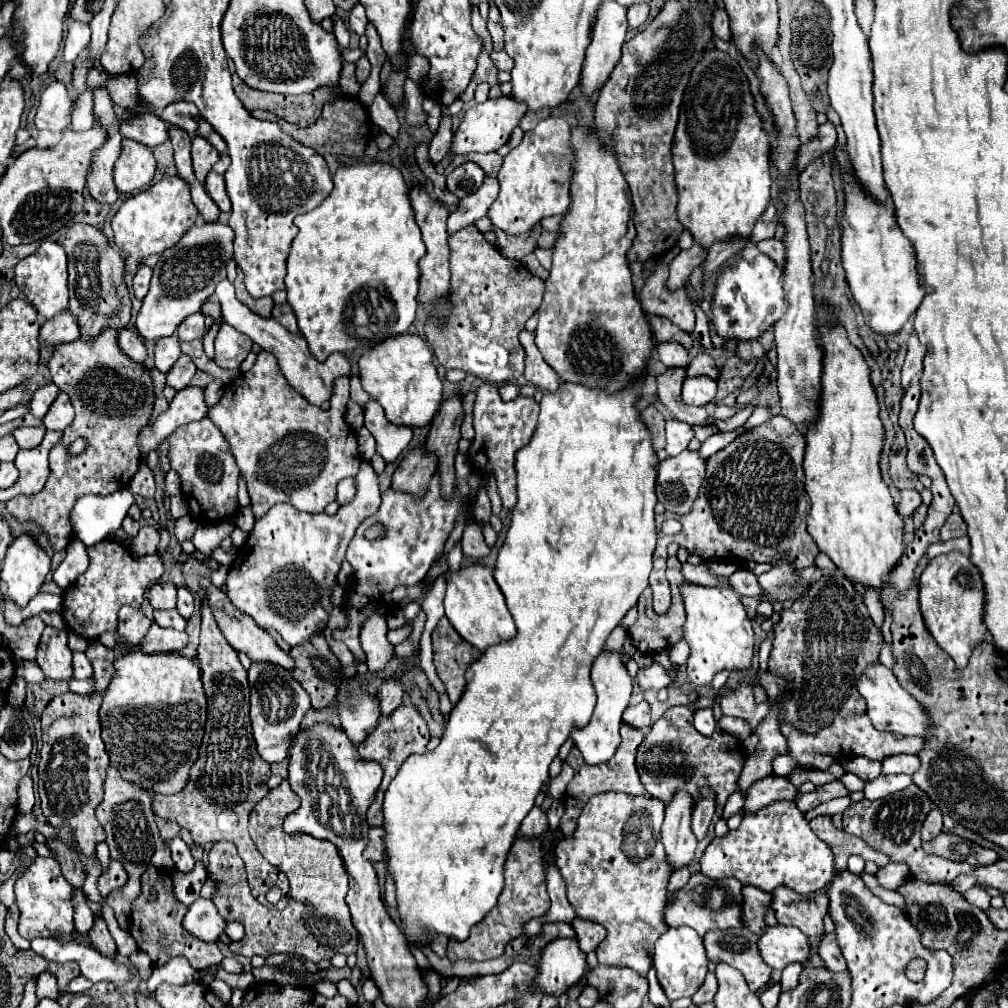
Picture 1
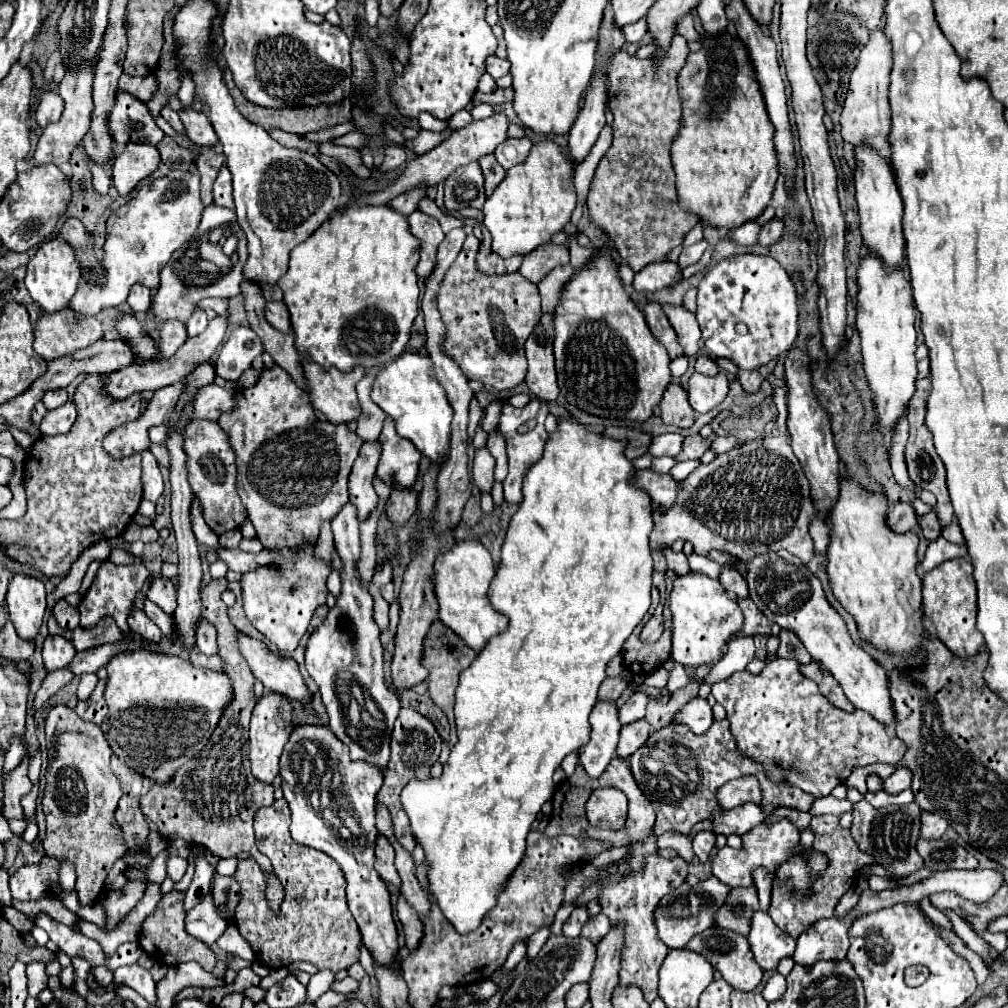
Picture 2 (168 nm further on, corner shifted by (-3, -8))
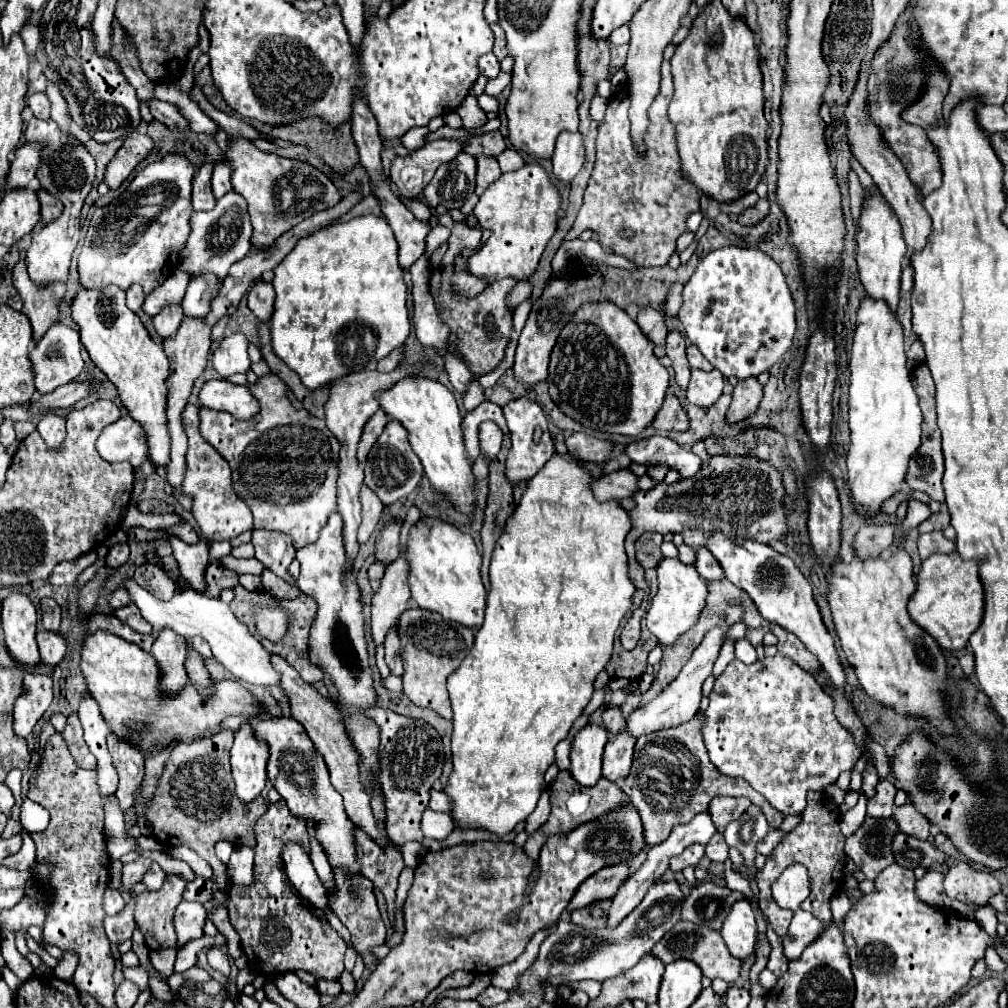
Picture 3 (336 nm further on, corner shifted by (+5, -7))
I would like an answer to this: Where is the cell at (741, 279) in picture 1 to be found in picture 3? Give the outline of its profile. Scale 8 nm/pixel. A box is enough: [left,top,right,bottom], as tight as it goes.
[678,247,796,379]

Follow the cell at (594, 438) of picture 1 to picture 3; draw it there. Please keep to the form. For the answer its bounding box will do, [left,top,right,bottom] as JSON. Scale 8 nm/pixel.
[442,453,636,837]

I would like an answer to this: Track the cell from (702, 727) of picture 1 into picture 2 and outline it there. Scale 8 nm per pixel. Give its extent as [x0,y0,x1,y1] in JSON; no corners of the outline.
[674,696,712,734]

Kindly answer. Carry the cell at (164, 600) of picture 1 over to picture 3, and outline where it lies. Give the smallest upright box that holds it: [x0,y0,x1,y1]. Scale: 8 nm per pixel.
[134,563,176,601]

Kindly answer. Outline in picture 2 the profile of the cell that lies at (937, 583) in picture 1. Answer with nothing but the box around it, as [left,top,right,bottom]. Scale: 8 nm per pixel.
[922,558,984,658]

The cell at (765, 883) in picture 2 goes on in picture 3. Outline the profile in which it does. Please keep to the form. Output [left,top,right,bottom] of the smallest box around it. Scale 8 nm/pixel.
[726,805,770,881]

